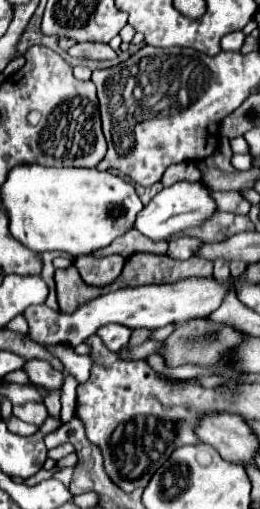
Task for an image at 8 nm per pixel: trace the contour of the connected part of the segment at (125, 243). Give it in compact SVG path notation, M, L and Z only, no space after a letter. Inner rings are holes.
M129 230L125 236L117 238L115 242L111 242L107 248L101 248L99 252L95 252L93 256L111 256L111 254L119 254L123 258L129 258L131 254L137 252L155 252L155 254L167 254L167 242L153 242L147 236L143 236L139 230Z

